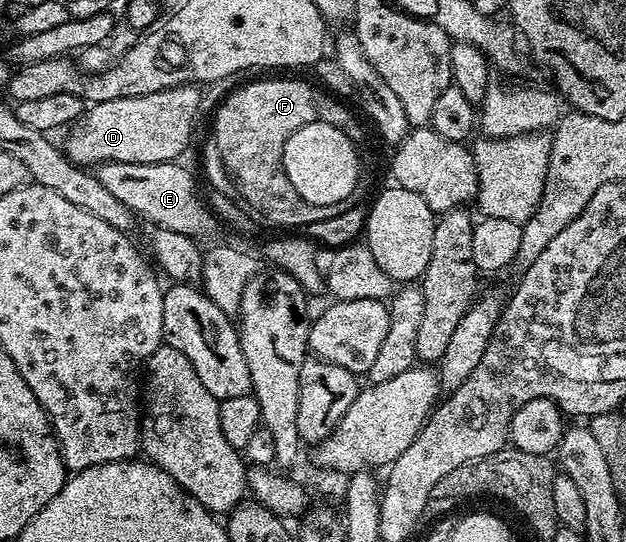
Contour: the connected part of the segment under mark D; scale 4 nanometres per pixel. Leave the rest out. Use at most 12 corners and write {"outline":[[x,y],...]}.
{"outline":[[192,84],[94,104],[72,164],[167,164],[193,136]]}

